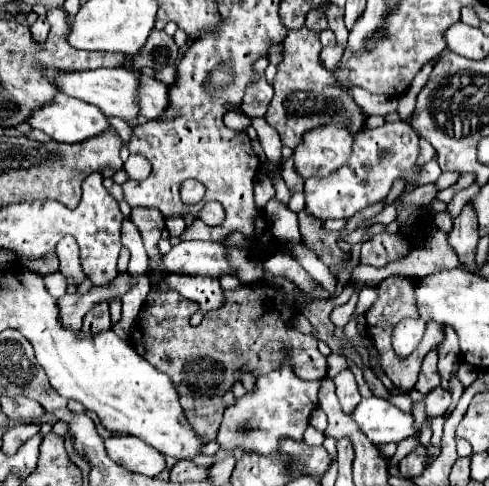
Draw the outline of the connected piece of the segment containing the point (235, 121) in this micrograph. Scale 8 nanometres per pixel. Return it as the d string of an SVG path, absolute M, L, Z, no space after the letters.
M235 111L226 113L223 121L227 127L239 132L244 132L251 125L251 119L249 117Z

